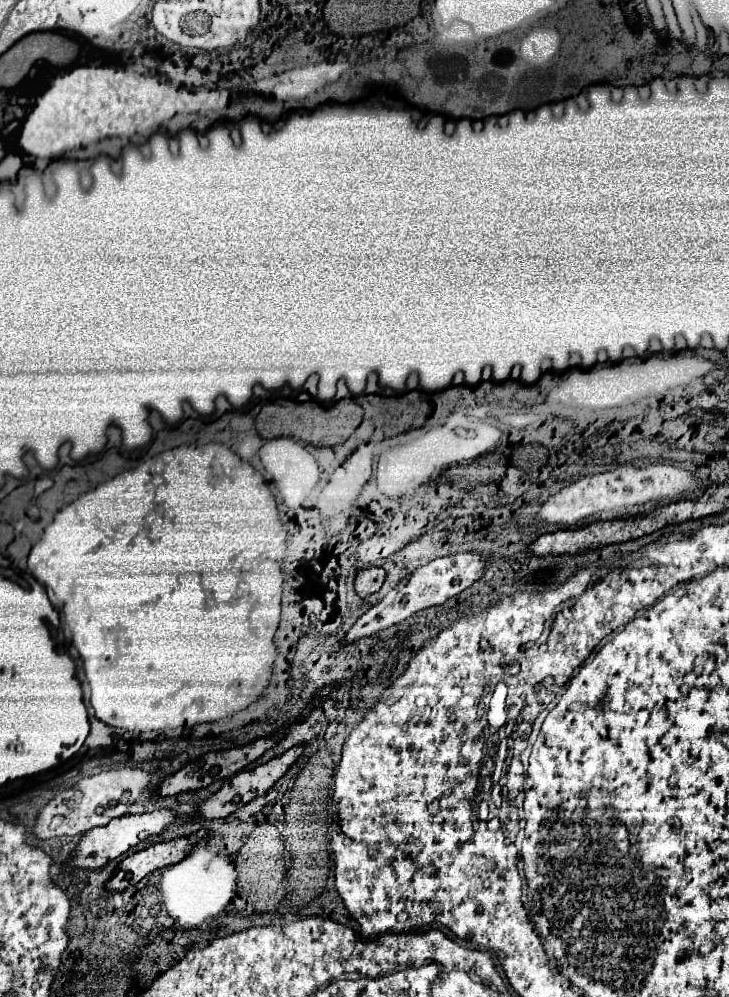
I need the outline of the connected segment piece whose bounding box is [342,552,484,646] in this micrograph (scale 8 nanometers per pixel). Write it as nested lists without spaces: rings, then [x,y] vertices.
[[[462,552],[462,554],[454,554],[454,556],[444,556],[444,558],[436,558],[426,566],[416,568],[410,576],[406,576],[404,580],[400,580],[386,596],[382,602],[378,602],[376,606],[372,606],[366,614],[362,614],[354,626],[348,630],[348,634],[342,640],[342,646],[346,646],[348,642],[356,642],[360,638],[372,636],[378,630],[390,628],[406,618],[410,618],[414,612],[436,606],[436,604],[444,604],[448,598],[452,598],[454,594],[462,592],[464,588],[468,588],[472,582],[476,582],[482,576],[484,570],[484,562],[478,554],[470,554],[470,552]]]

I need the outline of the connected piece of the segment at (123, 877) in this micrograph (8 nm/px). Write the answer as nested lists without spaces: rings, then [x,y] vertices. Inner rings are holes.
[[[200,828],[198,832],[194,832],[190,836],[180,836],[170,842],[160,842],[160,844],[154,844],[150,848],[130,854],[128,858],[124,858],[118,864],[118,870],[114,872],[114,876],[106,884],[106,888],[108,890],[124,890],[128,884],[140,882],[146,874],[180,862],[186,856],[186,852],[196,842],[200,842],[204,836],[208,836],[208,830]]]

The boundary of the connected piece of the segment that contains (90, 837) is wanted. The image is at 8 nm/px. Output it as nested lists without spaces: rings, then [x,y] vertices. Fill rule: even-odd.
[[[162,808],[162,810],[148,812],[148,814],[126,814],[126,816],[114,818],[114,820],[110,820],[110,824],[106,824],[102,828],[92,828],[90,832],[86,832],[82,836],[82,840],[76,848],[74,866],[76,868],[102,868],[104,864],[118,858],[120,854],[124,854],[132,846],[140,844],[142,840],[154,840],[156,836],[162,836],[176,820],[178,820],[178,816],[172,808]]]

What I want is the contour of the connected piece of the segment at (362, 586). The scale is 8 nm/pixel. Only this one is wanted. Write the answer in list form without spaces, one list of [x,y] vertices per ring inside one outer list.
[[[366,568],[366,570],[360,570],[356,574],[356,580],[354,580],[354,588],[356,588],[356,594],[360,598],[366,598],[368,594],[374,594],[380,590],[382,582],[384,582],[384,568]]]

